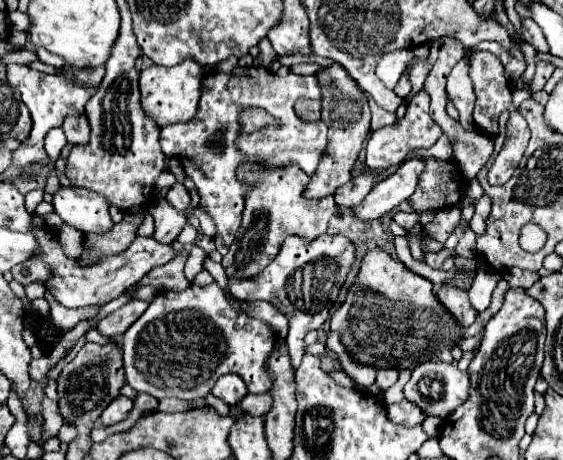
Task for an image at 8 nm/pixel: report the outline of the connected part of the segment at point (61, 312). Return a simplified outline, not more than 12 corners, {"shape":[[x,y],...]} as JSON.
{"shape":[[46,291],[52,321],[62,329],[72,329],[84,319],[100,313],[100,307],[68,309]]}

